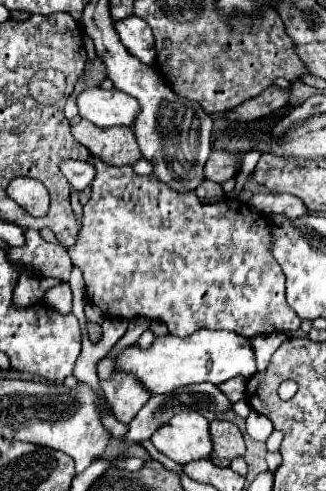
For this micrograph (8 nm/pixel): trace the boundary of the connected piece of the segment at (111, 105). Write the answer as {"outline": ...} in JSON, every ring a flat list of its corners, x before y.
{"outline":[[89,87,89,89,83,89,79,95,77,95,77,107,79,107,79,115,99,127,113,127,113,125,129,125,135,121,135,113,139,111,139,103,137,99,133,99,131,95,123,93,123,91,117,91,117,89,103,89,103,87]]}

